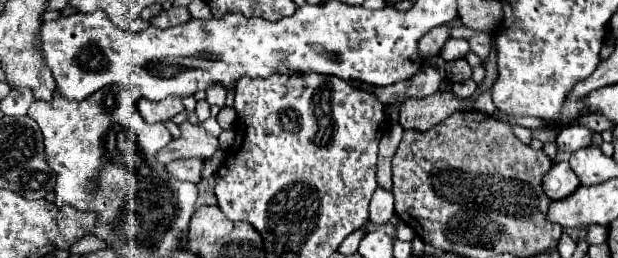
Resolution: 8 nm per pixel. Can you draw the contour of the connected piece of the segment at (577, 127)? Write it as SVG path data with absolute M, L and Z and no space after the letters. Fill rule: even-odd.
M574 124L574 126L566 126L558 132L556 144L560 150L566 152L576 152L578 148L590 146L592 144L592 130L582 126L582 124Z

